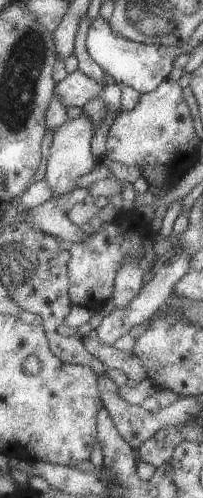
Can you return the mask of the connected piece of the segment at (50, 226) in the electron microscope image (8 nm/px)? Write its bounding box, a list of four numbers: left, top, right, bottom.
[23,188,91,244]

